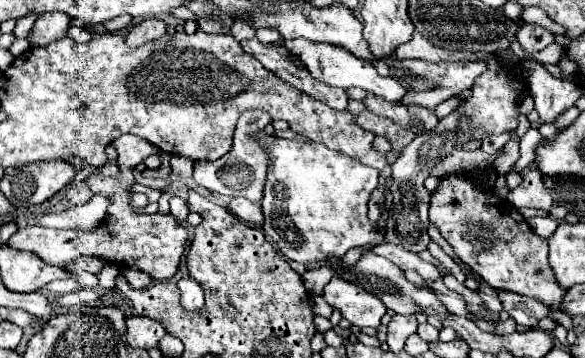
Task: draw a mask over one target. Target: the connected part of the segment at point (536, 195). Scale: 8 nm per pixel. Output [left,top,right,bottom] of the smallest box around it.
[506,168,552,210]

